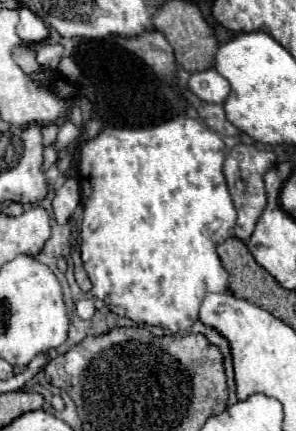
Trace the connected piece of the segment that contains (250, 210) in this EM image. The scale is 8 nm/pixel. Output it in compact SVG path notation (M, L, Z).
M237 144L231 148L231 152L225 158L223 164L223 174L231 192L231 198L235 202L237 208L237 224L235 224L235 236L243 242L249 240L249 236L255 230L255 224L267 204L267 196L265 196L265 184L263 184L263 174L275 164L275 152L271 150L257 150L255 146L247 146L247 144Z

